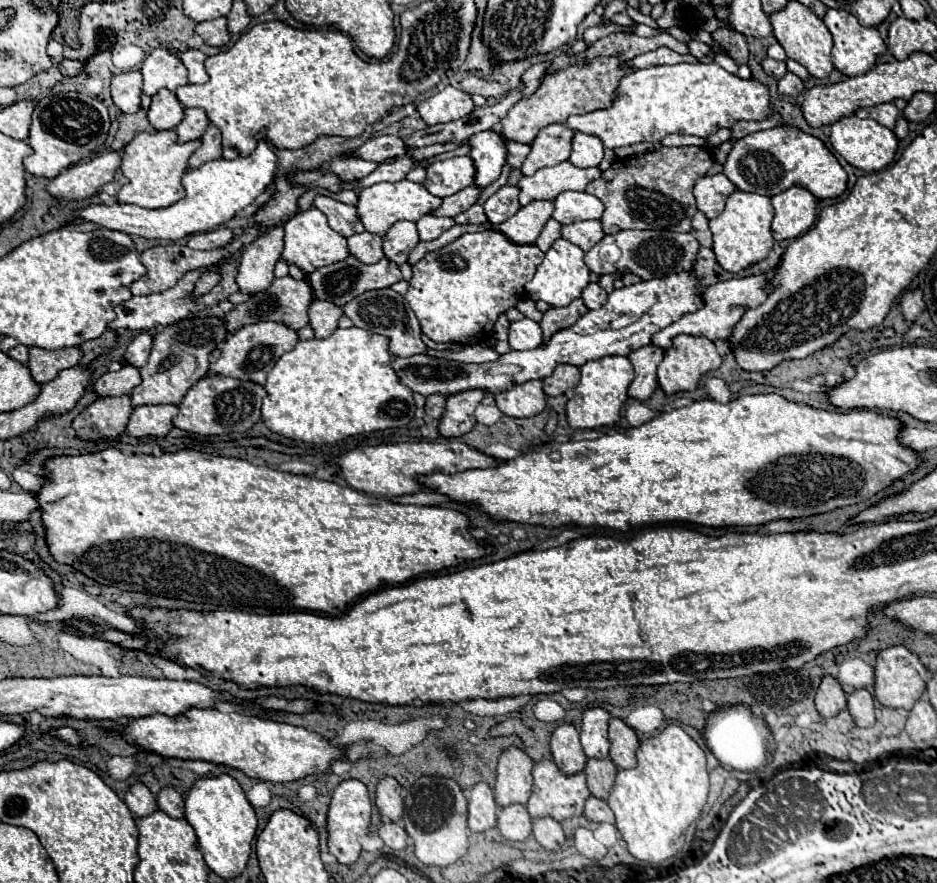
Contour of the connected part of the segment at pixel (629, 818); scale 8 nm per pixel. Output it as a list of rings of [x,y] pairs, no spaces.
[[[676,724],[666,726],[658,736],[640,742],[638,748],[638,766],[632,770],[618,770],[616,784],[610,792],[608,806],[614,812],[616,828],[622,834],[628,850],[634,858],[644,862],[664,862],[666,858],[674,856],[682,846],[684,832],[688,826],[698,820],[706,798],[708,798],[708,772],[706,772],[706,756],[704,750]]]

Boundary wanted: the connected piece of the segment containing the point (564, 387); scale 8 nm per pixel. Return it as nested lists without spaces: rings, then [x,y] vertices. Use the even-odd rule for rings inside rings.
[[[562,364],[558,366],[552,376],[544,378],[544,394],[546,396],[560,396],[560,394],[568,394],[580,380],[580,370],[576,366],[570,364]]]

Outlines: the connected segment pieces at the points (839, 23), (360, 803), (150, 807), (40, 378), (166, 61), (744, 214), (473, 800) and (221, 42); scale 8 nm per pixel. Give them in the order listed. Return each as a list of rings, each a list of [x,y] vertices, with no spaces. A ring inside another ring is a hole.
[[[828,10],[824,16],[824,24],[828,26],[832,38],[834,38],[834,48],[832,48],[832,64],[836,70],[840,70],[846,76],[858,76],[874,68],[876,60],[886,52],[886,44],[880,38],[880,32],[876,28],[866,28],[862,26],[850,12],[844,10]]]
[[[344,780],[332,794],[332,802],[328,808],[328,850],[336,856],[336,860],[344,866],[356,864],[360,856],[360,838],[368,834],[370,828],[372,804],[366,786],[360,780]]]
[[[136,782],[128,788],[124,802],[130,808],[134,818],[142,818],[142,816],[148,816],[148,814],[156,812],[156,800],[142,782]]]
[[[30,348],[28,370],[36,384],[44,384],[52,380],[60,370],[72,368],[80,362],[82,350],[80,348],[60,348],[60,350],[44,350],[44,348]]]
[[[160,46],[152,50],[144,60],[144,68],[140,68],[140,74],[144,78],[142,92],[146,96],[154,96],[162,88],[174,92],[178,86],[188,84],[188,70],[174,54],[170,54],[170,50],[172,46]]]
[[[732,192],[726,200],[726,208],[722,214],[718,214],[714,220],[710,220],[710,230],[714,234],[714,254],[718,264],[730,272],[738,274],[740,270],[764,260],[768,252],[774,246],[774,238],[770,232],[774,208],[770,204],[770,198],[760,194],[748,194],[748,192]]]
[[[486,782],[476,784],[468,794],[468,826],[472,832],[486,832],[496,826],[496,800]]]
[[[214,18],[206,22],[198,22],[194,26],[194,32],[208,44],[208,46],[226,46],[230,42],[230,34],[226,30],[224,18]]]

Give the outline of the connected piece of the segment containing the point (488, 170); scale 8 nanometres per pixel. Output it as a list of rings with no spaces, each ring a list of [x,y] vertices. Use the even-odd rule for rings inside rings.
[[[484,130],[468,138],[472,144],[470,158],[474,160],[476,176],[474,184],[478,188],[486,188],[494,180],[498,180],[502,166],[506,162],[506,144],[504,138],[494,130]]]

